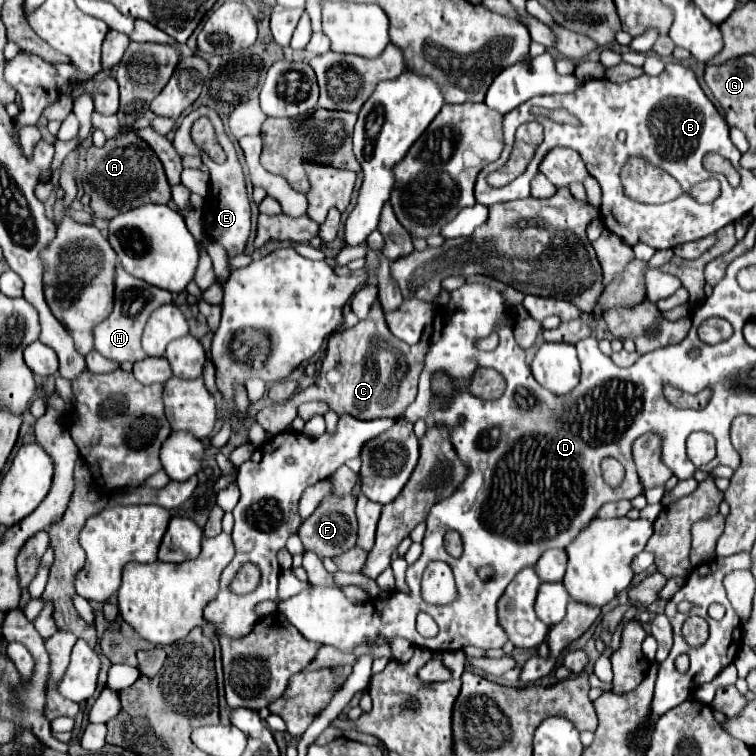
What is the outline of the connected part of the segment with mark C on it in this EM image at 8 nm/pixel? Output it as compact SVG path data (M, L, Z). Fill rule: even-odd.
M376 303L366 321L360 321L356 327L330 337L316 383L298 391L286 403L264 407L264 411L258 413L258 423L266 433L278 435L294 421L296 407L304 401L326 401L338 415L348 413L356 419L400 417L402 411L416 399L418 375L422 367L424 355L406 355L402 347L388 347L388 325L380 323L380 305Z

